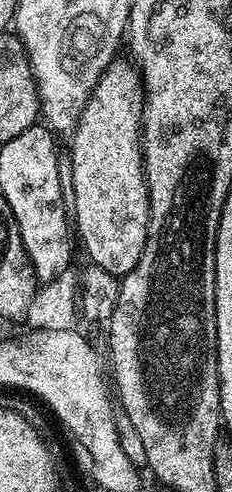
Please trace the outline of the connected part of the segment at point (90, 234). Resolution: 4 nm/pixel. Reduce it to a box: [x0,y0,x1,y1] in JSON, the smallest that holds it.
[68,60,150,276]

